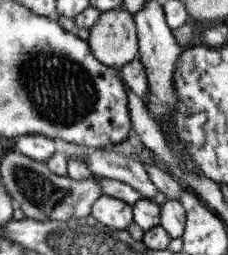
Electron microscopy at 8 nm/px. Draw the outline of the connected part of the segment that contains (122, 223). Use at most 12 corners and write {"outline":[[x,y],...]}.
{"outline":[[102,195],[91,216],[106,227],[127,230],[133,207]]}

